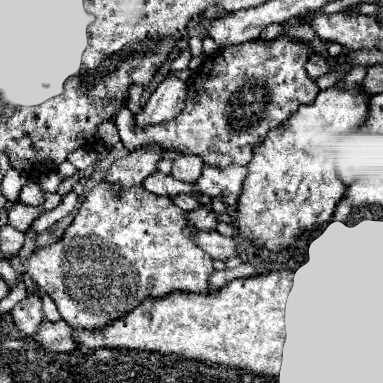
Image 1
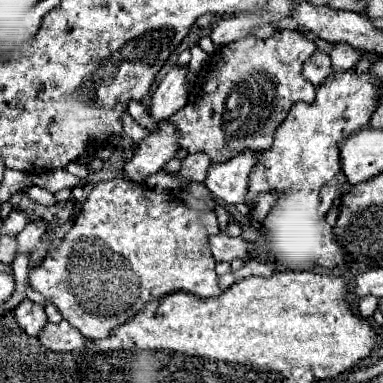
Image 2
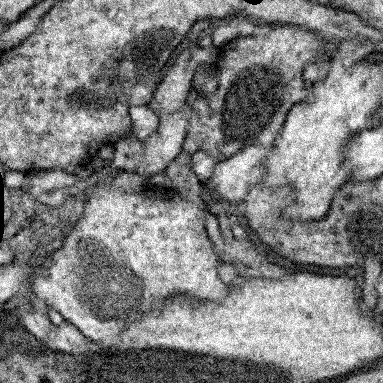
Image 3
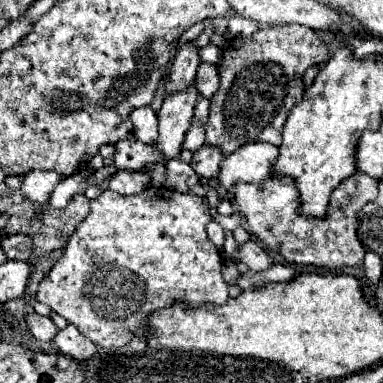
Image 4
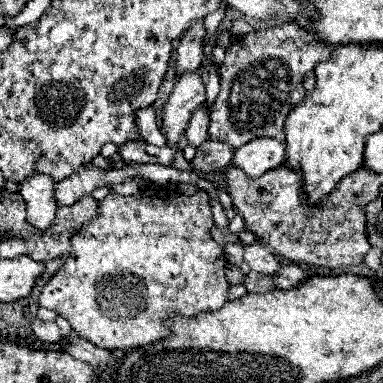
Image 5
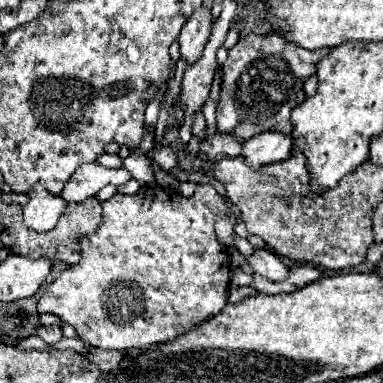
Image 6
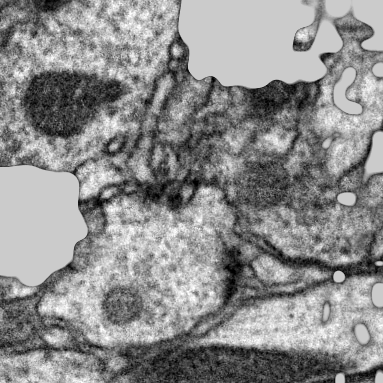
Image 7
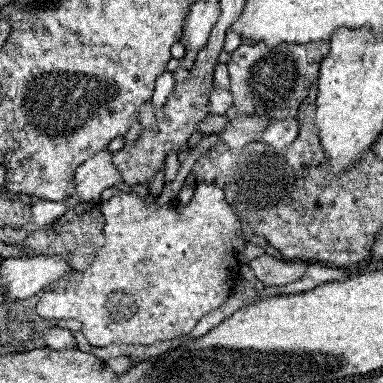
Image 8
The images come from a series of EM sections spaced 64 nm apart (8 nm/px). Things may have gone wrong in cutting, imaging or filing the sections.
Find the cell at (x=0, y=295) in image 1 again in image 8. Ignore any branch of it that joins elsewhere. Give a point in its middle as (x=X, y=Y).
(x=25, y=278)

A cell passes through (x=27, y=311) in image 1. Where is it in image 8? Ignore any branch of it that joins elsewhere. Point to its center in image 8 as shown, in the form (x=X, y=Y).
(x=57, y=339)

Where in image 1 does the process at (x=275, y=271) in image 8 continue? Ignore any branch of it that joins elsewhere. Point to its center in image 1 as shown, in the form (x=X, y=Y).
(x=216, y=245)

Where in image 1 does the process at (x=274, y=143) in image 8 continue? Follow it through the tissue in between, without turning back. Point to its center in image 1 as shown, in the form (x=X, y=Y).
(x=215, y=183)

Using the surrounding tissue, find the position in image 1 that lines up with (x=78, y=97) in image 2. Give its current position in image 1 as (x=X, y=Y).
(x=78, y=97)

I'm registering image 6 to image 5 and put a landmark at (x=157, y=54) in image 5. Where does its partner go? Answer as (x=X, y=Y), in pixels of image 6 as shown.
(x=157, y=54)

